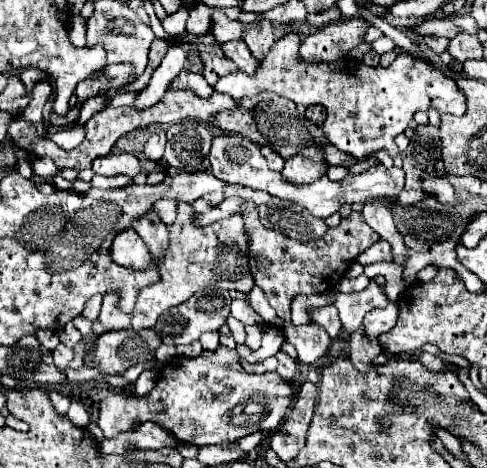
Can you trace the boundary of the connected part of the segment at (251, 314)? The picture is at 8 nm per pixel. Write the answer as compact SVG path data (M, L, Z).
M234 300L232 302L232 316L236 320L240 320L242 324L254 324L254 326L258 326L262 322L262 318L252 310L252 306L250 306L248 300Z

